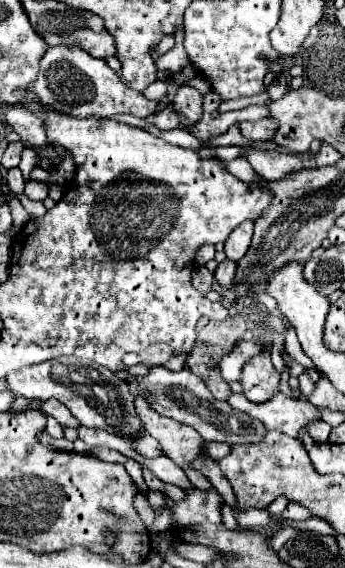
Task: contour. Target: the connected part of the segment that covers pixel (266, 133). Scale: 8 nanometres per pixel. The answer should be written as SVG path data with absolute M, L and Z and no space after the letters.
M265 117L257 123L251 121L239 121L237 127L241 129L241 135L251 141L269 141L277 133L277 121L271 117Z

